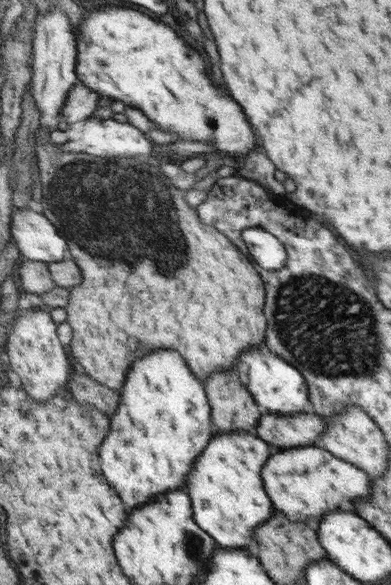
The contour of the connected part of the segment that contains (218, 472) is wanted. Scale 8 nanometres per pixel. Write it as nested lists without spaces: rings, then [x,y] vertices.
[[[245,430],[233,433],[219,432],[209,443],[209,451],[201,455],[193,479],[189,479],[189,495],[193,495],[193,509],[197,523],[217,539],[221,547],[229,549],[255,549],[256,527],[267,522],[273,513],[273,501],[269,499],[261,469],[264,469],[272,455],[272,446],[259,435]]]

